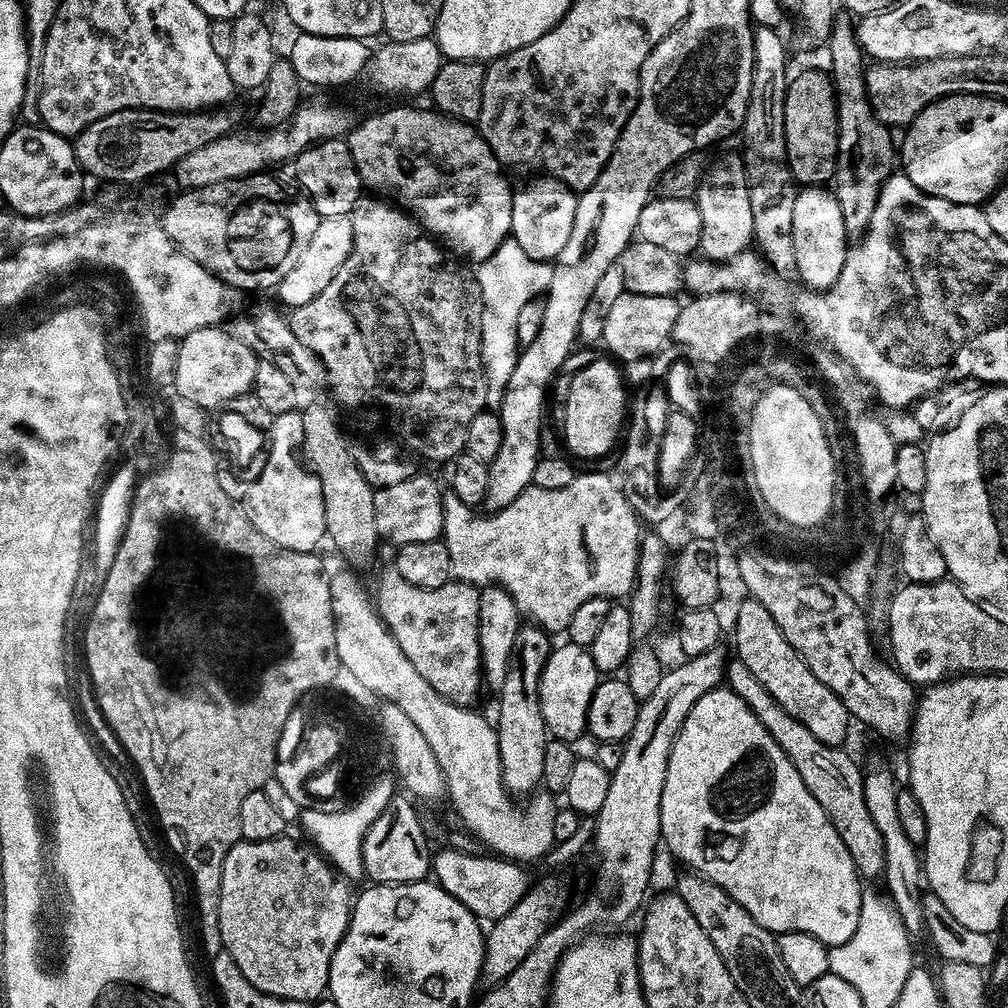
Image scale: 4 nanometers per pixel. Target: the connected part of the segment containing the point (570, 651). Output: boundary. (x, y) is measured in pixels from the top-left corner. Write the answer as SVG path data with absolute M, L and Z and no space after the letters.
M564 642L561 648L560 645L553 647L540 679L542 718L548 727L549 737L576 742L580 735L585 735L590 698L594 698L594 690L601 679L601 673L594 666L591 651L585 645Z

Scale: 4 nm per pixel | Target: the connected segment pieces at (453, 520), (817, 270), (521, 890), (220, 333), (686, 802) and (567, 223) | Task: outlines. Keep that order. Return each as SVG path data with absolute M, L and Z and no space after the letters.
M581 471L574 478L574 482L570 482L570 486L562 486L562 490L542 490L541 488L531 486L522 490L522 494L518 494L518 498L504 509L498 509L491 514L485 514L486 516L479 516L476 512L479 511L473 510L467 504L463 504L458 498L458 494L454 494L450 490L444 492L444 497L442 498L442 518L444 519L442 539L444 545L450 550L450 566L452 567L453 577L462 584L474 584L477 586L496 585L506 589L510 594L510 598L514 598L520 613L527 617L531 623L543 628L549 634L555 634L555 632L563 633L567 629L570 618L574 618L574 613L578 611L578 606L582 606L582 602L586 602L590 598L598 598L599 596L624 598L631 593L632 587L636 584L642 521L630 506L623 487L619 483L615 484L604 472Z
M804 186L797 191L794 198L793 240L799 283L804 283L803 287L808 290L834 286L838 274L842 274L850 247L850 237L842 222L842 206L838 206L835 191L824 186Z
M452 848L436 850L430 870L437 884L458 898L477 919L495 922L505 917L521 901L530 887L530 881L519 863L494 854L485 855L466 854Z
M213 326L194 330L179 341L175 395L190 398L190 402L198 402L198 406L202 406L206 410L213 410L212 408L218 407L219 404L220 407L227 406L234 398L251 393L257 363L257 353L252 352L250 346L242 346L242 342L238 342L238 338L234 338L223 327Z
M727 686L702 694L702 698L694 702L694 710L686 714L686 722L682 722L682 730L678 730L674 738L674 746L670 750L670 762L666 770L666 786L662 786L660 835L663 847L668 847L682 863L688 864L684 866L703 876L705 880L711 880L722 890L726 890L726 894L730 894L734 902L738 902L748 911L754 922L758 922L769 932L814 934L814 938L818 938L818 942L827 944L829 949L842 946L842 942L850 942L850 938L854 938L854 930L858 930L858 914L862 906L860 897L862 877L854 866L854 858L850 858L850 850L842 846L842 838L838 838L838 830L834 830L830 818L826 818L826 810L818 806L814 794L806 790L806 782L802 782L802 777L798 775L798 770L794 770L790 758L786 758L782 746L778 746L778 742L770 738L770 730L766 730L766 726L758 722L750 706L746 706L746 702L742 702L742 698L738 698L738 694L734 694Z
M540 174L535 178L537 180L528 180L513 191L510 236L518 242L518 246L522 246L522 250L526 250L526 254L530 254L530 258L552 262L569 241L578 196L553 176Z

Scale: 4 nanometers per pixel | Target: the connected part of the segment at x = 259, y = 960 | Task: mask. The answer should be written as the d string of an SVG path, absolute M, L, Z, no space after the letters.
M285 834L266 842L250 842L241 839L228 851L222 866L222 886L218 898L218 930L220 931L220 943L223 951L228 952L230 958L234 958L238 970L242 970L245 978L258 990L287 1000L315 1002L325 995L332 955L338 946L338 942L342 942L342 938L348 929L348 919L352 917L354 891L352 892L353 885L350 881L336 871L335 866L329 860L324 859L323 855L311 843L305 842L303 839L300 839L301 841L291 840L290 836Z

